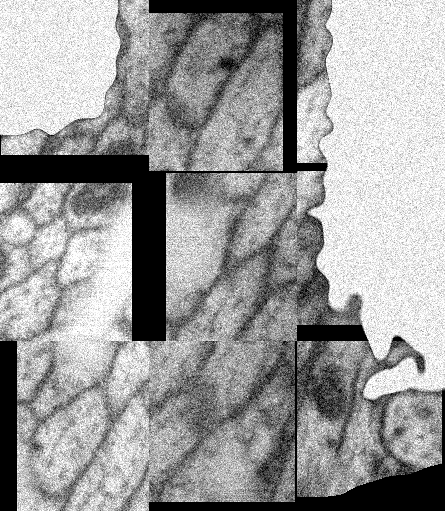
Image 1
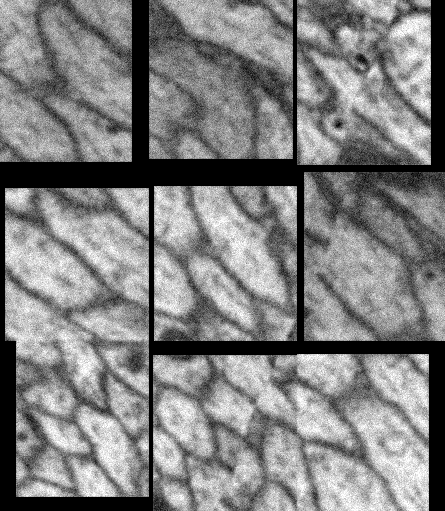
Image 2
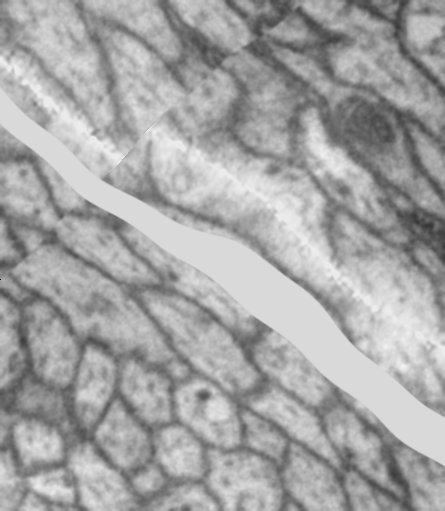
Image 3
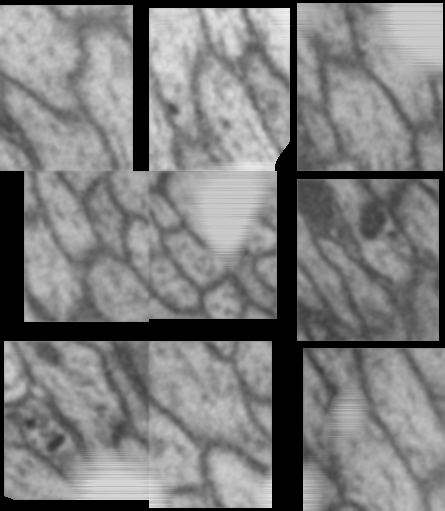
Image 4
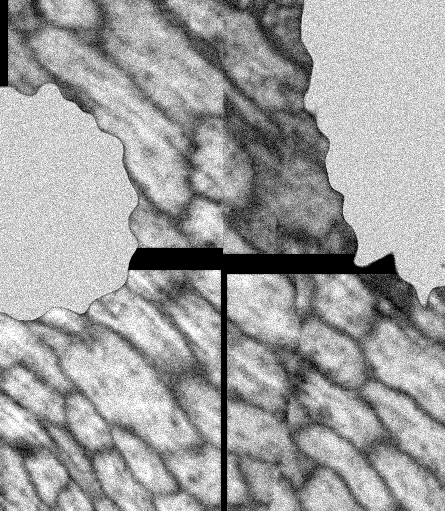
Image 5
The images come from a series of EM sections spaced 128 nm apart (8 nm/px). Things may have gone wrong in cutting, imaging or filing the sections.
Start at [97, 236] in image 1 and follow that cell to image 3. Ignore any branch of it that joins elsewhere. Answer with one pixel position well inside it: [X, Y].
[215, 415]

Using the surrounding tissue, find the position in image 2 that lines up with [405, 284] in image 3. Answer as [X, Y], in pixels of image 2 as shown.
[405, 309]

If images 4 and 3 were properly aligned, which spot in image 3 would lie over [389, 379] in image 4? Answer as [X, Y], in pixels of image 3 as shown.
[252, 330]

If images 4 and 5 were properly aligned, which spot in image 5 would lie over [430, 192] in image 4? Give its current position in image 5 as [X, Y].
[323, 317]

